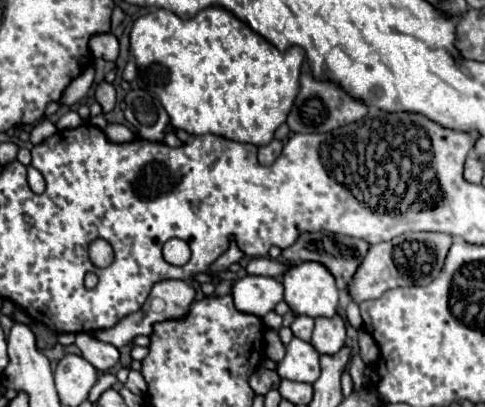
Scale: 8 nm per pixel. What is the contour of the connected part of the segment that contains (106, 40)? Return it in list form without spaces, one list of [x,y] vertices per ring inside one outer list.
[[[104,33],[100,37],[92,37],[90,49],[92,49],[92,55],[94,57],[106,59],[106,61],[116,61],[118,55],[120,55],[118,39],[112,33]]]

